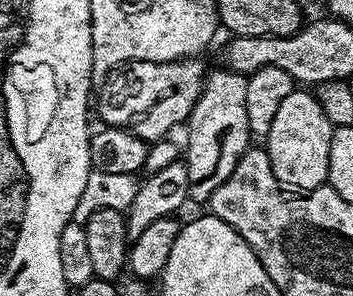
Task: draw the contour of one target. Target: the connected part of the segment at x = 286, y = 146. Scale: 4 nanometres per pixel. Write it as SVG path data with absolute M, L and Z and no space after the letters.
M293 91L285 95L277 115L273 115L273 127L269 127L265 138L269 163L280 186L291 191L306 191L328 184L332 132L333 127L329 119L325 119L314 92Z

